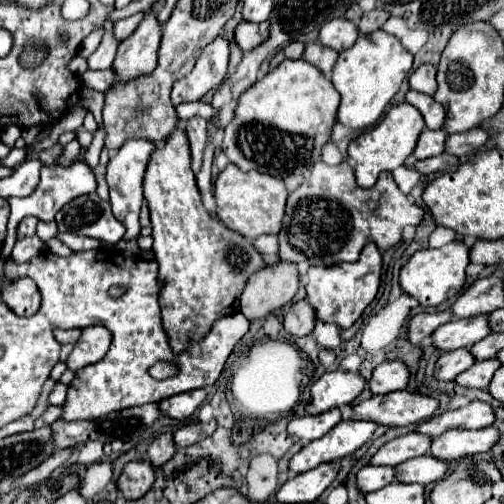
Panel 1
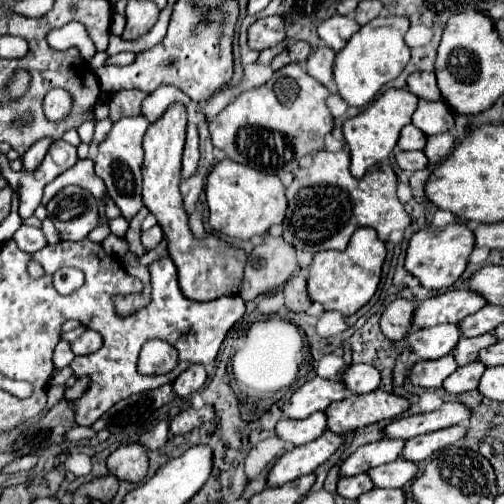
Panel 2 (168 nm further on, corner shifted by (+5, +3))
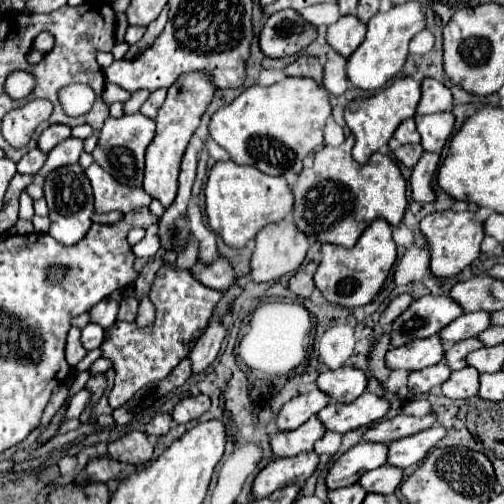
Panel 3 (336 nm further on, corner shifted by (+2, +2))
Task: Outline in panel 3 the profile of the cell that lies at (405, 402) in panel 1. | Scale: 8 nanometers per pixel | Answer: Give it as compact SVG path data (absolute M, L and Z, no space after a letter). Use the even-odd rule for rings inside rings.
M366 391L356 401L346 405L330 401L316 417L328 431L346 433L382 419L386 411L388 411L388 401Z

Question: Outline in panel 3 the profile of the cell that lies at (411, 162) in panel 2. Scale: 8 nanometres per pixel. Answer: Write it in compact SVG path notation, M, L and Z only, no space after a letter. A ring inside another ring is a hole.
M416 143L416 145L400 145L400 147L394 151L396 159L398 159L400 163L404 163L408 169L414 167L414 163L422 157L422 153L424 153L424 149L422 149L420 143Z

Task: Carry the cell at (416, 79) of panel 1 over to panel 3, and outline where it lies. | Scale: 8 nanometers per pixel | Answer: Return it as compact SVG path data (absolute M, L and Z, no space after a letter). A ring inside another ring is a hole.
M422 79L422 99L418 103L416 115L444 113L452 109L452 93L446 85L436 79Z

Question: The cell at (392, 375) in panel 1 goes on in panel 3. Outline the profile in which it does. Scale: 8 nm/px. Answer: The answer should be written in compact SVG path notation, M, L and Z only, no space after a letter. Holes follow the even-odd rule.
M354 367L322 371L316 379L320 391L340 403L352 403L366 391L366 375Z

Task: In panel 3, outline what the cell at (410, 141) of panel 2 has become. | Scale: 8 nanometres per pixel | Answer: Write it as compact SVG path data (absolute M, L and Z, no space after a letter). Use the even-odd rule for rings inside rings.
M404 119L404 121L396 127L396 131L394 131L394 139L396 139L398 143L402 143L402 145L406 145L406 143L420 143L420 135L418 135L418 131L416 131L414 119Z

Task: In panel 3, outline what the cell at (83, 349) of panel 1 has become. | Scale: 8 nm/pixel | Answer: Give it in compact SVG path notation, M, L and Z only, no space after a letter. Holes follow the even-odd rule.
M88 323L82 329L82 345L86 349L96 349L102 345L102 341L104 341L104 329L98 323Z

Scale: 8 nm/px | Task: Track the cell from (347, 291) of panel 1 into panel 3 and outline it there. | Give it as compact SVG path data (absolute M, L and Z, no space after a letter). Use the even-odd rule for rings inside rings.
M376 219L362 233L358 243L350 249L336 247L330 243L322 245L322 261L314 275L314 283L328 301L348 309L362 307L370 303L374 295L380 291L394 261L396 261L396 245L392 241L392 227L388 227L386 219Z

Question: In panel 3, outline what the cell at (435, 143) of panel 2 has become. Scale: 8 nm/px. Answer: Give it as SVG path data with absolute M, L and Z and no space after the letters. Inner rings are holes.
M424 153L420 161L412 169L410 185L412 185L412 199L418 203L434 203L436 193L432 189L432 177L436 173L440 155L438 153Z

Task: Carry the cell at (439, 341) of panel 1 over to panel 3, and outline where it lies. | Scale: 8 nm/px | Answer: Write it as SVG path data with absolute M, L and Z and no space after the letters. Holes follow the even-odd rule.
M438 335L426 339L414 339L412 343L390 349L386 353L386 367L388 369L406 369L406 371L420 371L424 367L432 367L444 359L444 345Z

